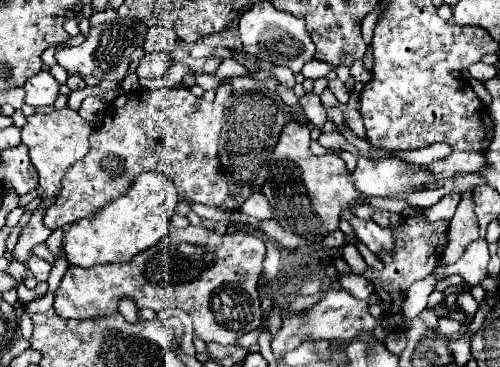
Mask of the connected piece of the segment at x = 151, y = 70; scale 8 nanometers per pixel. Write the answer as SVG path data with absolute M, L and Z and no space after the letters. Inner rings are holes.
M168 52L146 54L140 60L140 66L136 68L136 74L140 78L162 78L162 76L166 76L170 64L172 64L172 56Z

